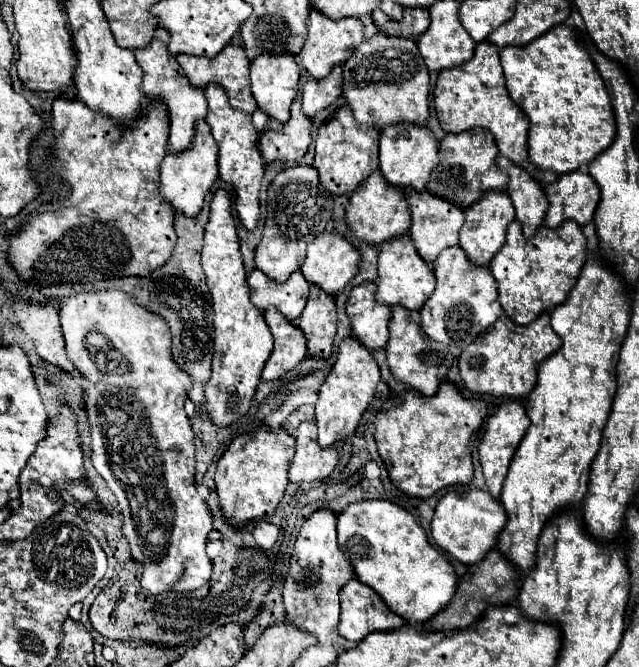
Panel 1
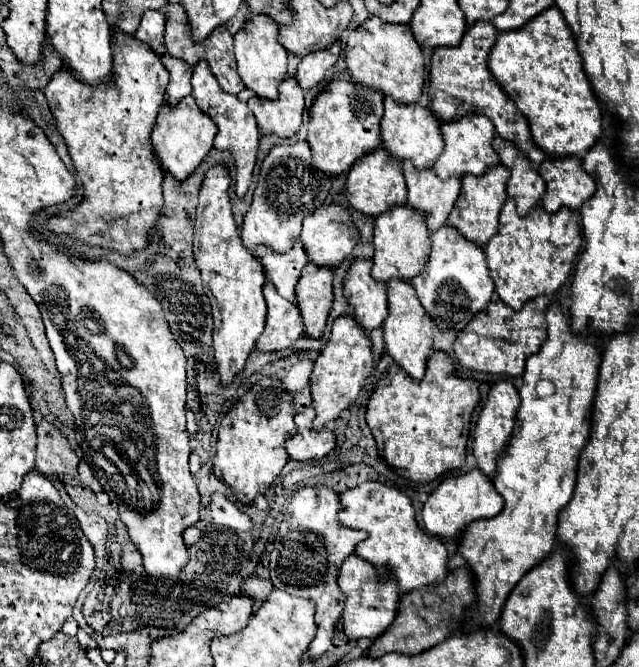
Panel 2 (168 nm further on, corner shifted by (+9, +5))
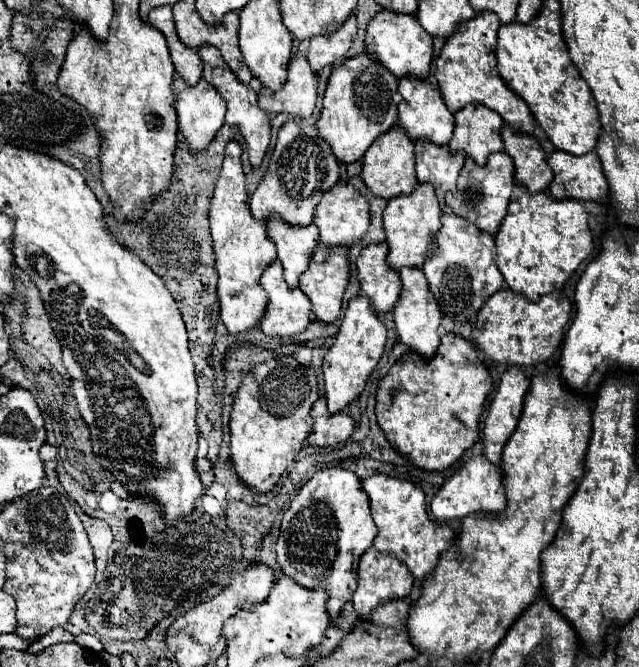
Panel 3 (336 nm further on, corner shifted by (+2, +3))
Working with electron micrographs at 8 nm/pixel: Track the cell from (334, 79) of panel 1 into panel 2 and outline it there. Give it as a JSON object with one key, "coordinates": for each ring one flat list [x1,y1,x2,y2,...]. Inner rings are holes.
{"coordinates":[[334,42,330,48,312,52,310,56,304,56,296,70,296,82,302,90,310,90,318,86,332,70,336,60,340,58,340,42]]}

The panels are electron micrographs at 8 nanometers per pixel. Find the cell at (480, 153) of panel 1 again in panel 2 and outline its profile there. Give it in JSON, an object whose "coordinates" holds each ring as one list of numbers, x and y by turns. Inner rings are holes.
{"coordinates":[[472,114,472,116,464,116,460,120,454,120,454,122,444,122,440,126,440,130,442,130,442,136,444,136,444,150,432,166,432,170,436,172,436,176,440,180,448,180,452,176,462,178,466,174,466,168,468,168,468,174,482,176,486,170,500,164,498,154,492,148,494,126,486,116]]}

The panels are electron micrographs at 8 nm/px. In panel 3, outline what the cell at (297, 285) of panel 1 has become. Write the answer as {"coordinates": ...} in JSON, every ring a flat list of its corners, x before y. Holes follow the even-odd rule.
{"coordinates":[[271,214,267,220,269,238,277,246,277,258,283,262,285,280,289,286,297,286,301,272,309,266,311,254,319,244,319,230,317,224,311,222,309,226,293,226,287,224,279,214]]}

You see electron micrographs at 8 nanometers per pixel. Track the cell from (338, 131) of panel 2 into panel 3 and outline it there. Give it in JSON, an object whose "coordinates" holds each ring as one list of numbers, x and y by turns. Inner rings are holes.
{"coordinates":[[365,52,347,58,343,64,333,68,323,96,323,110,317,120,317,128,325,142,333,148,339,162,351,164,363,158,375,138,397,122,397,102,401,100,397,84,399,80,395,74,385,70,377,58,371,58]]}

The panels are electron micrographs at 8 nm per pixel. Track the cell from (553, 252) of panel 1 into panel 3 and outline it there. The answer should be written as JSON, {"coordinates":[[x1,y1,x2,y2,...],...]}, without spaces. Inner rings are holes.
{"coordinates":[[515,184,513,192,523,192,523,194,515,196,515,200,509,202,509,212,503,218,499,232,495,234,497,266,511,290,521,292,529,300,539,300,541,296,559,290,565,284,565,280,573,276,579,264,593,252,593,236,587,226,587,212,583,204,579,204,577,200,553,200,545,192,525,194,527,190,521,184]]}

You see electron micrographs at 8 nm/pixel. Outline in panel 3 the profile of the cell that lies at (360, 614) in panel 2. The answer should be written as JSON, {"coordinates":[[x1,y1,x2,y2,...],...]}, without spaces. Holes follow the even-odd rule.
{"coordinates":[[371,546,361,556,361,562,359,562,359,584,357,584,357,590,351,596,351,602,353,602,355,610,359,612,359,616,367,618,377,604,385,604,389,600,399,600,399,598,409,596,409,592,413,588,413,580,415,580,413,574,409,574,409,568,405,568,399,558,395,558,393,554,379,552,377,548]]}

